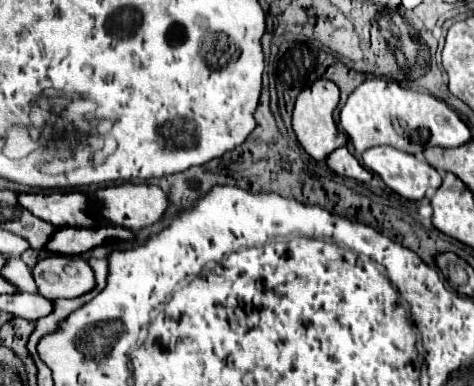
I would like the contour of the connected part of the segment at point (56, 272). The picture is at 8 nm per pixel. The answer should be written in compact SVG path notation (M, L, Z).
M53 255L37 261L33 267L37 289L47 299L73 299L95 287L91 267L83 259Z

